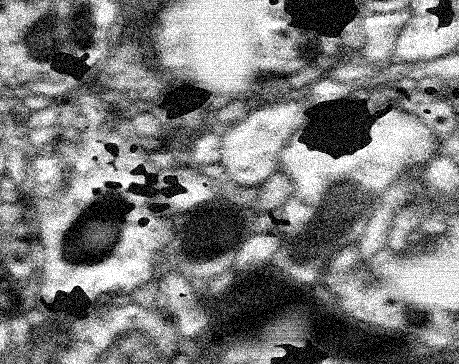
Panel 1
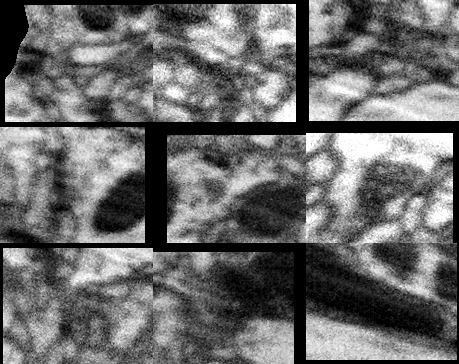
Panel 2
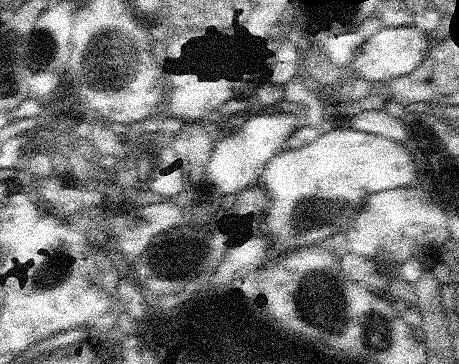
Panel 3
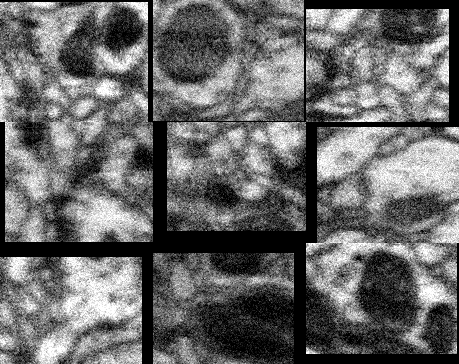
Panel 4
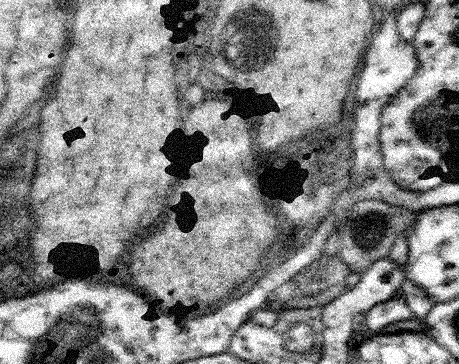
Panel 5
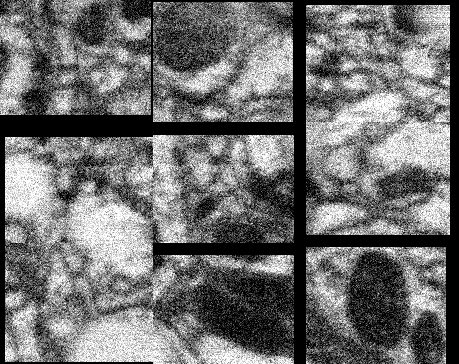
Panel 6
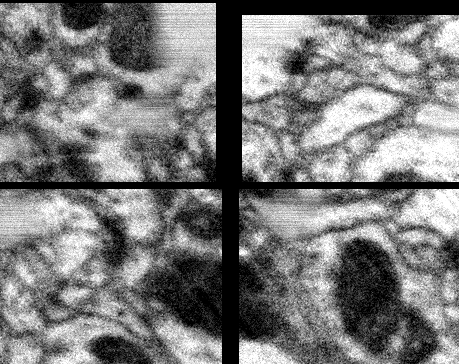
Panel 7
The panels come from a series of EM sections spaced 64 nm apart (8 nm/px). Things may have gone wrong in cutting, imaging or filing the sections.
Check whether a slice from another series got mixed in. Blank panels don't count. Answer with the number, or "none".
5

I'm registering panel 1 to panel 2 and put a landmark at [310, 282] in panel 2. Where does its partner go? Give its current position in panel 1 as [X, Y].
[274, 314]

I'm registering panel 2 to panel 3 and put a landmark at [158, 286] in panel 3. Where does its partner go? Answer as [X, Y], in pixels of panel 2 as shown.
[250, 238]

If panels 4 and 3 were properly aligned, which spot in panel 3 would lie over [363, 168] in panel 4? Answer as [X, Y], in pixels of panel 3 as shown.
[274, 167]

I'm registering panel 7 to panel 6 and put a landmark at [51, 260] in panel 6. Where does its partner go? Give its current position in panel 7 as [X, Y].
[5, 274]

